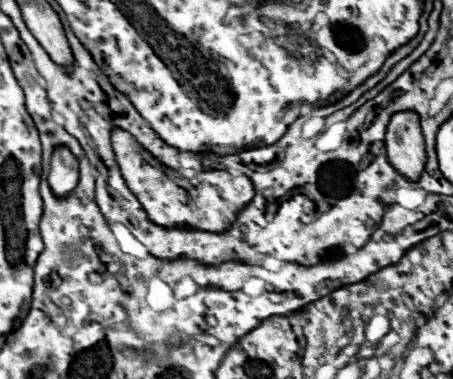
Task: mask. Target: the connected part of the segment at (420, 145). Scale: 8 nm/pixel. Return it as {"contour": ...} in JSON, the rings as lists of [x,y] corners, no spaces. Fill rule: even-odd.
{"contour":[[[398,112],[386,130],[386,154],[392,168],[404,178],[416,182],[424,170],[426,152],[420,122],[414,112]]]}

